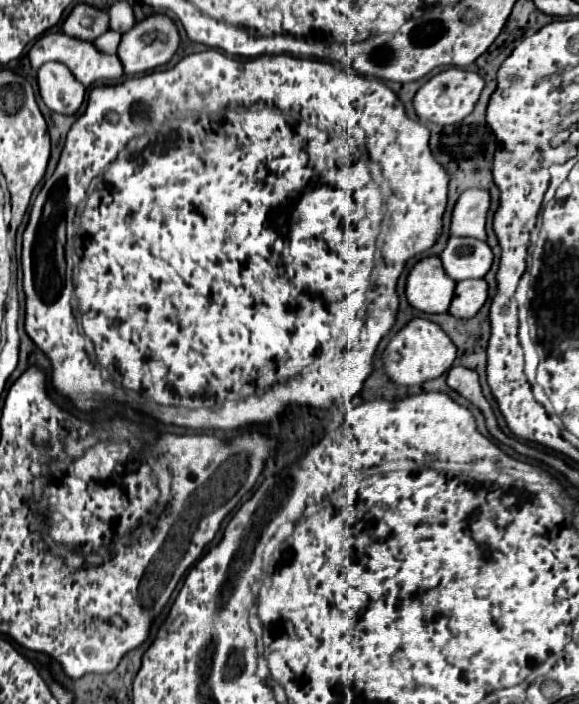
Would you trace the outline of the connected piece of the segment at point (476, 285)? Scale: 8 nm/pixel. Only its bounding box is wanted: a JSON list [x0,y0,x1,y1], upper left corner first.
[448,280,488,318]

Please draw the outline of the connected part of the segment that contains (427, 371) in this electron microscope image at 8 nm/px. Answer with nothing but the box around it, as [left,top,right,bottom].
[384,318,456,386]

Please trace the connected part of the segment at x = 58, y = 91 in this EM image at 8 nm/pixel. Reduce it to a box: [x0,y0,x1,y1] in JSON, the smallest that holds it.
[38,62,84,116]

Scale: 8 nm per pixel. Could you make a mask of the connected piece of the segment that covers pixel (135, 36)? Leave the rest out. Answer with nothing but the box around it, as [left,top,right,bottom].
[118,16,180,76]

